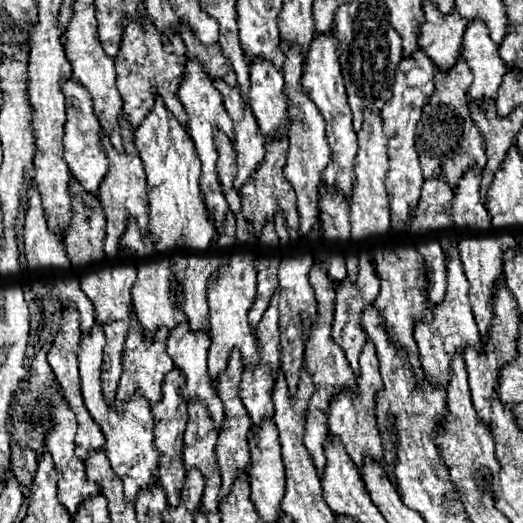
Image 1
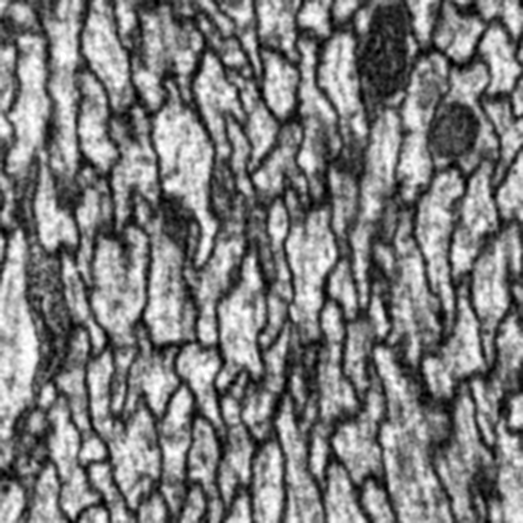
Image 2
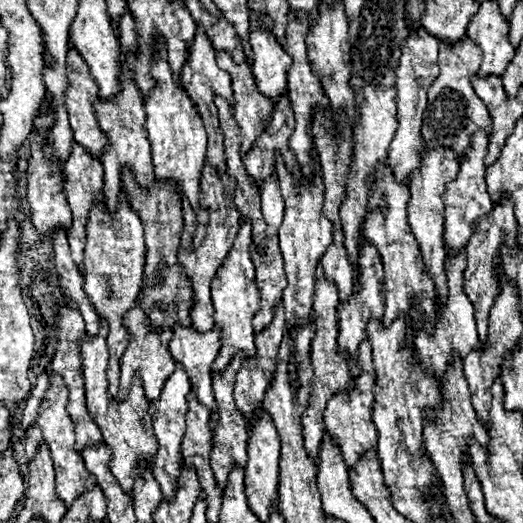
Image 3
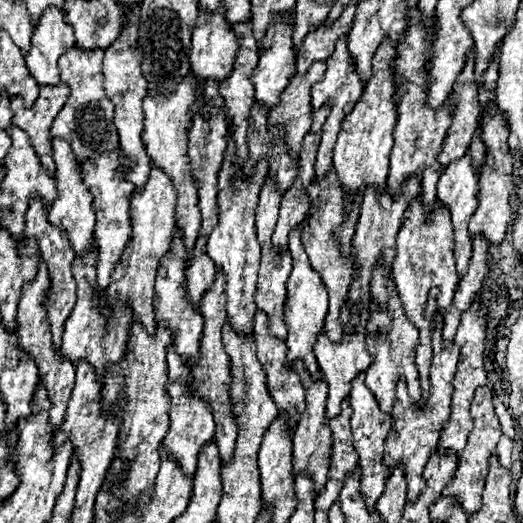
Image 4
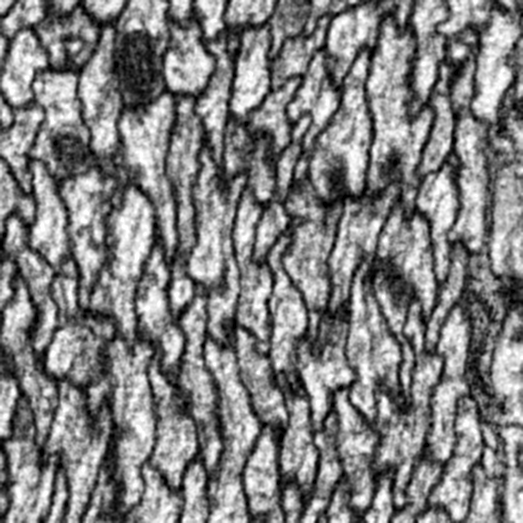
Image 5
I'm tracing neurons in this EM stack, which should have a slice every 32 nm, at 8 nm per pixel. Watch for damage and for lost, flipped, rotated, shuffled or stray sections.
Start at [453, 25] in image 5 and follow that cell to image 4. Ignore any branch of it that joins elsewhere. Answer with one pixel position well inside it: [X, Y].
[496, 1]

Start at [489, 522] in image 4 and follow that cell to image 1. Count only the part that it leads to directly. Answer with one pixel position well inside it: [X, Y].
[44, 512]

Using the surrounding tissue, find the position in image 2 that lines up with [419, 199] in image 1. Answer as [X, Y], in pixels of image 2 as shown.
[430, 192]

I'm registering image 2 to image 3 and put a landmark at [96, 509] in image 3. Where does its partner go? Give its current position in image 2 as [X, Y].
[100, 521]

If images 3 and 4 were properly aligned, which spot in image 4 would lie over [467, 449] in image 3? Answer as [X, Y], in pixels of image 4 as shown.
[71, 462]

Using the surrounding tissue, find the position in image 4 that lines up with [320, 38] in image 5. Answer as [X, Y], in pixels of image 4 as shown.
[347, 20]

